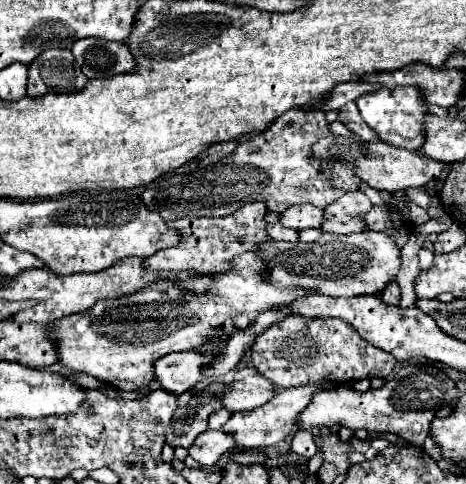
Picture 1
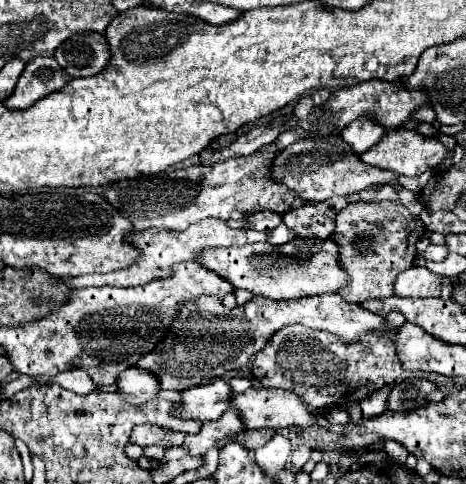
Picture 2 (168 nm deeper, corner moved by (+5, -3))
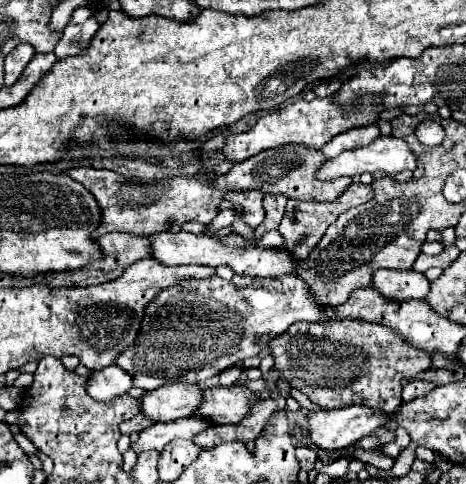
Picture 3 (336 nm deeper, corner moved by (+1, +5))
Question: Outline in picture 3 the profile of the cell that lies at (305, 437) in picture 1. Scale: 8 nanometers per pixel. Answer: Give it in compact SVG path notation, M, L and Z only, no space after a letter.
M299 446L297 448L297 460L299 460L299 464L301 466L313 466L313 460L317 458L317 454L315 454L315 450L311 448L311 446Z

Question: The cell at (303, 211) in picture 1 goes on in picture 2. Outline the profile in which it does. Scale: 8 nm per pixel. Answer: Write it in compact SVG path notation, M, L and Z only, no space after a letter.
M263 210L263 212L251 212L247 214L247 228L245 230L257 230L257 232L269 232L271 228L279 226L281 216L271 212L271 210Z

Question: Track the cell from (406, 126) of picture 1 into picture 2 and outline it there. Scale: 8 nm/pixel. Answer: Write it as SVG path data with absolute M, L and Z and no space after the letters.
M349 124L341 138L353 148L353 152L367 152L367 148L373 148L385 134L385 128L379 128L379 124Z

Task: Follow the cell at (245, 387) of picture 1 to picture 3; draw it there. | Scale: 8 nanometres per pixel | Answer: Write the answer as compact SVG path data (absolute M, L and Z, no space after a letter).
M171 382L157 390L147 392L141 398L141 412L153 420L179 420L187 418L203 402L203 390L199 384Z

